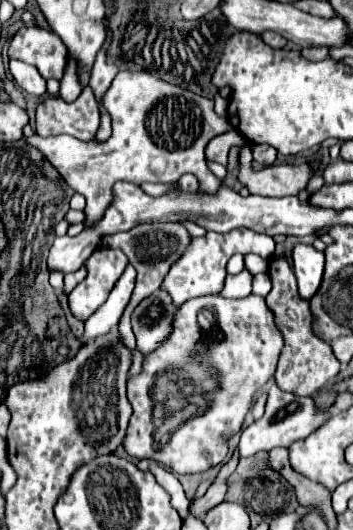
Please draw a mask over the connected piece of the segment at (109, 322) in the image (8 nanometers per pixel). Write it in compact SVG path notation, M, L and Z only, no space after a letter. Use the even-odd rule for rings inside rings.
M127 264L121 278L115 282L109 298L87 318L87 328L85 328L85 334L81 336L81 342L87 342L99 334L107 334L113 326L117 326L129 302L133 286L135 286L135 268Z

